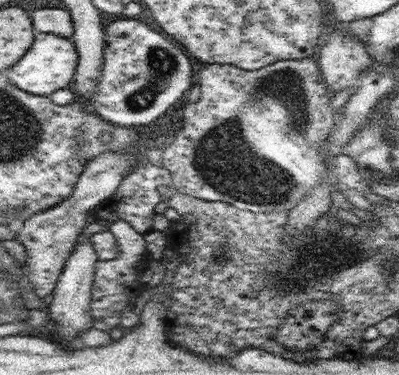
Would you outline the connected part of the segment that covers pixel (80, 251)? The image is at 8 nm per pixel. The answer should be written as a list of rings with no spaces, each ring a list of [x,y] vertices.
[[[81,233],[79,238],[77,238],[74,251],[67,259],[65,268],[57,281],[56,287],[53,289],[52,295],[49,296],[51,299],[50,318],[53,318],[53,322],[59,324],[57,326],[57,340],[63,342],[71,350],[83,346],[79,342],[77,334],[95,326],[90,310],[90,302],[92,299],[91,289],[96,272],[97,259],[93,243],[91,243],[91,237],[85,237]]]

